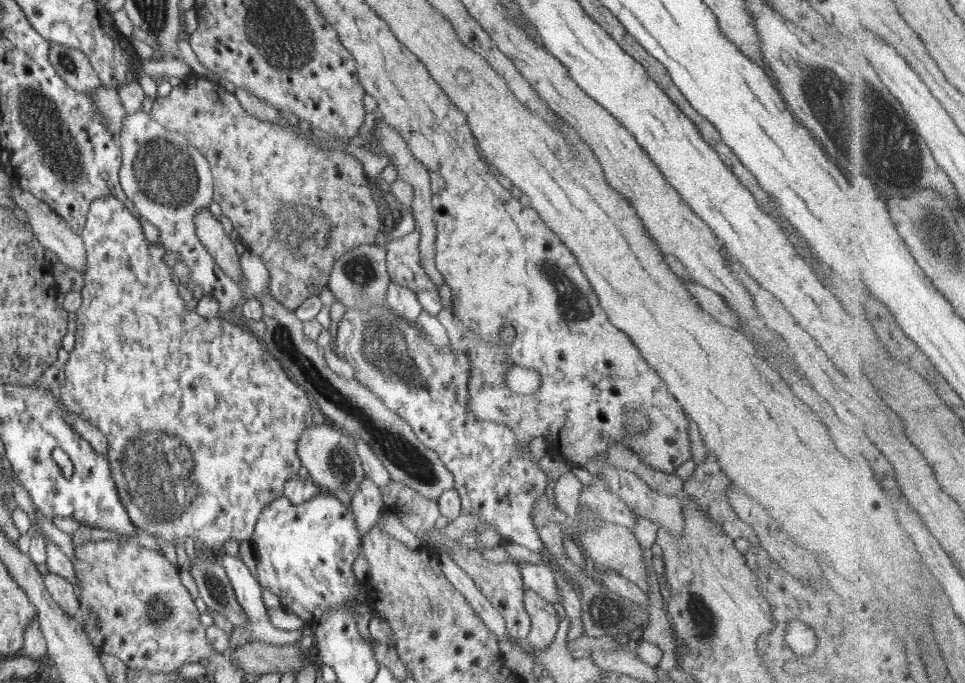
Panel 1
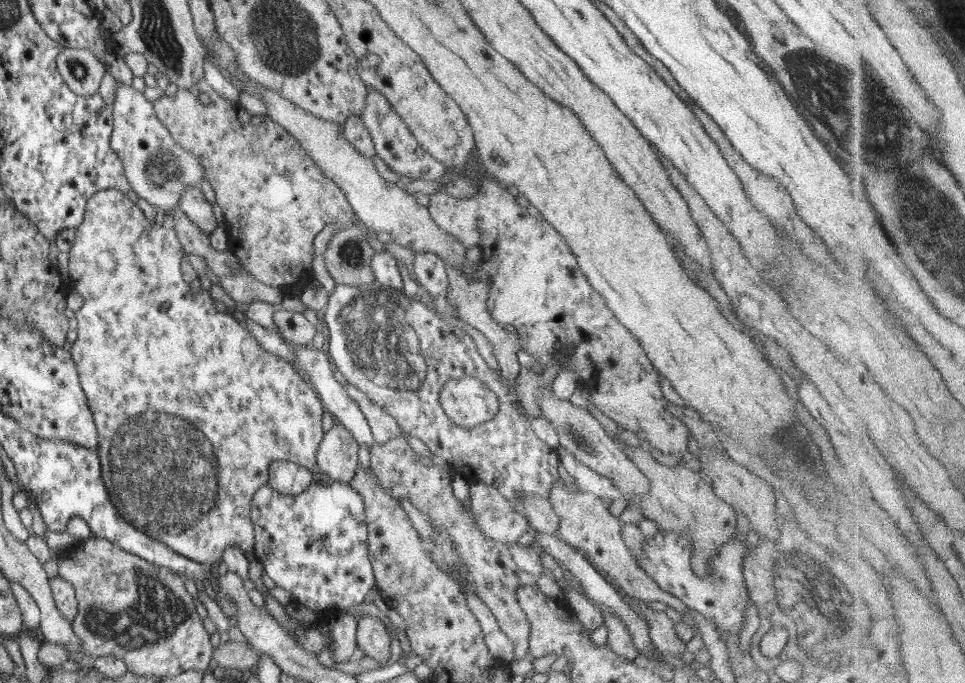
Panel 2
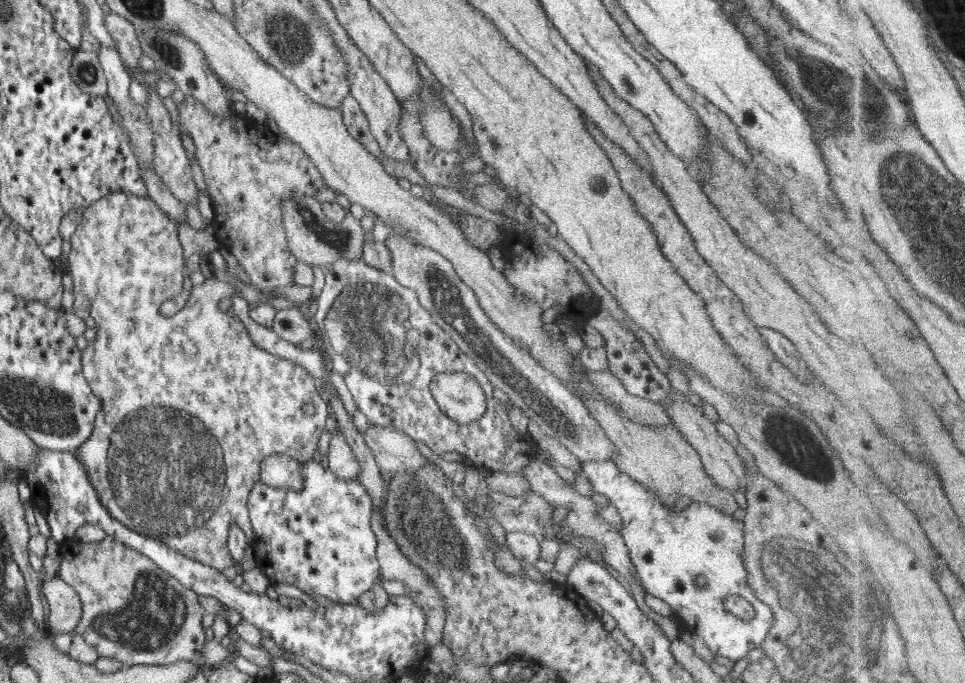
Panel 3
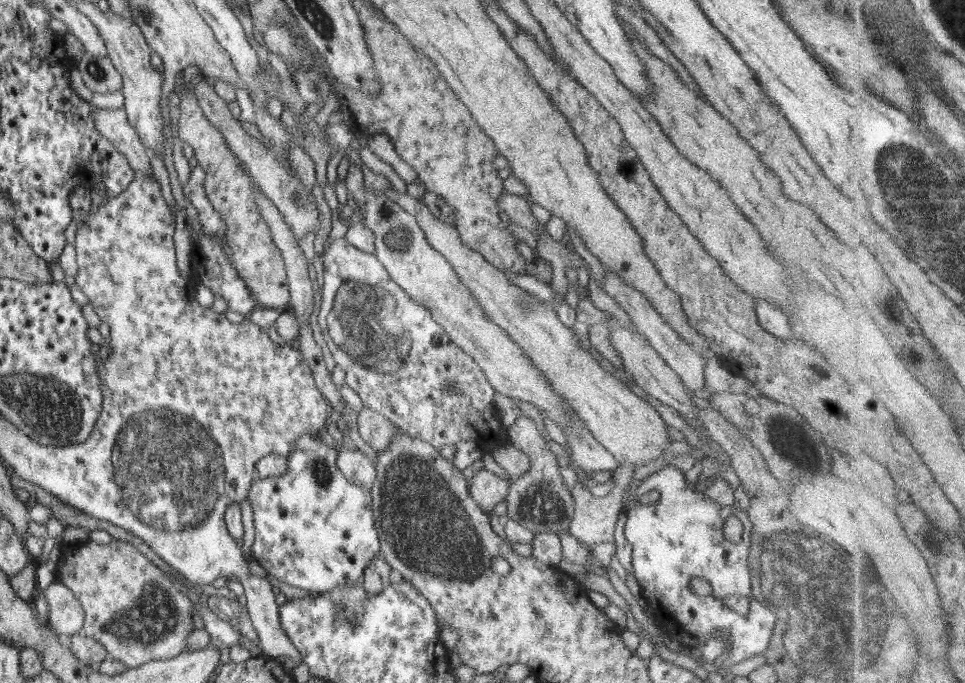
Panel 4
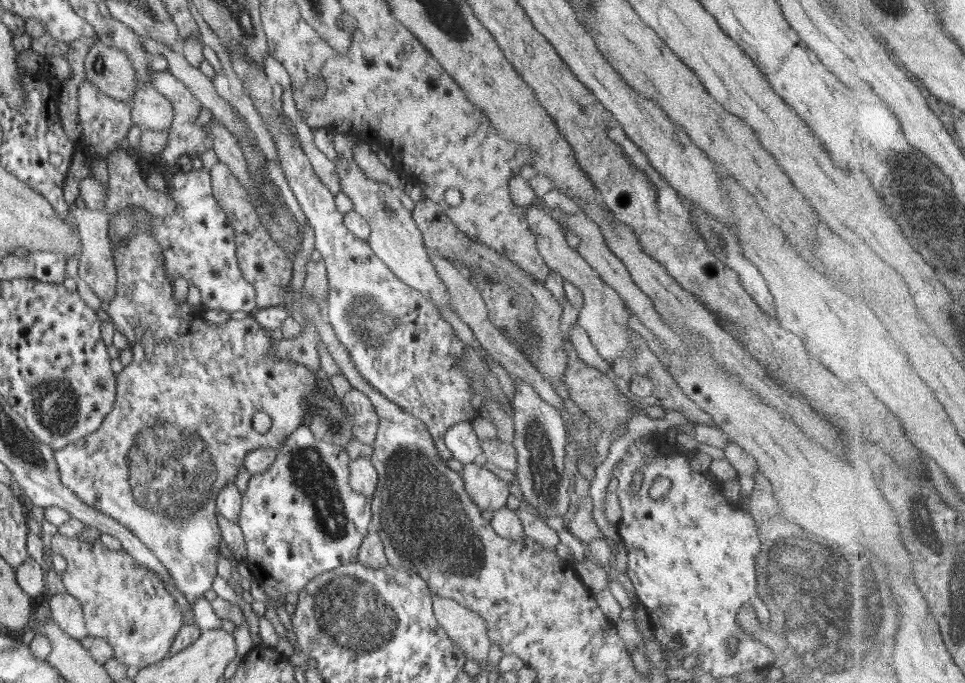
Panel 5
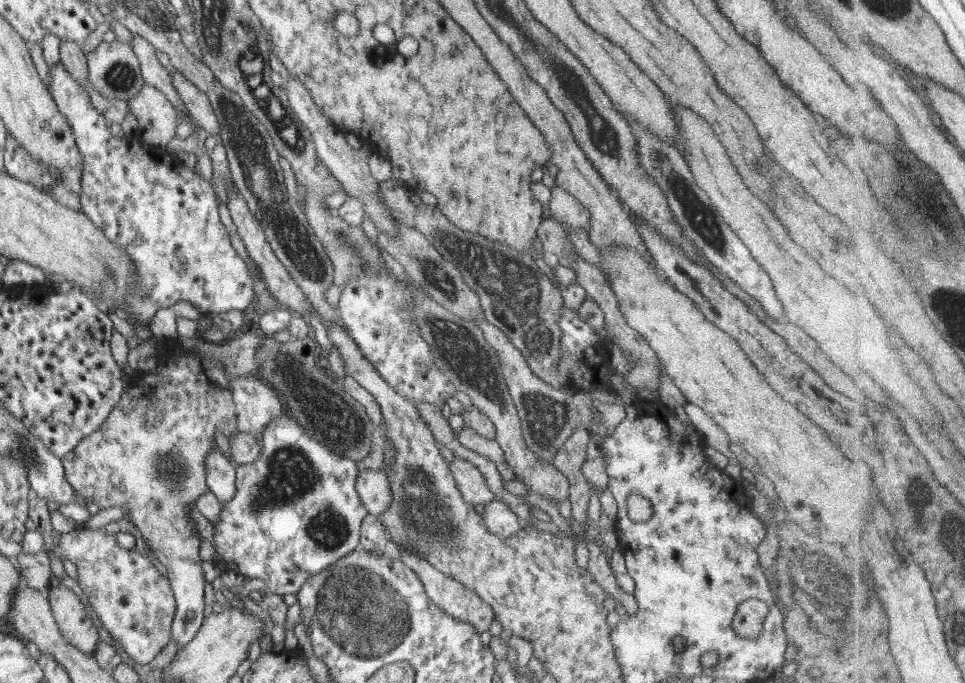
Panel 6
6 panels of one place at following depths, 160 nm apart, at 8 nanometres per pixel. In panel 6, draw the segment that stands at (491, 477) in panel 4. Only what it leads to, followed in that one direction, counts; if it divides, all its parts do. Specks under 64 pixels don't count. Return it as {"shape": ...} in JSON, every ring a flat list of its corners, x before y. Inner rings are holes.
{"shape":[[449,453,447,456,452,459,449,469,454,475,464,503,485,506,495,500,494,494,488,489,486,479,476,465,470,463,470,460,466,460,465,457,455,457]]}

